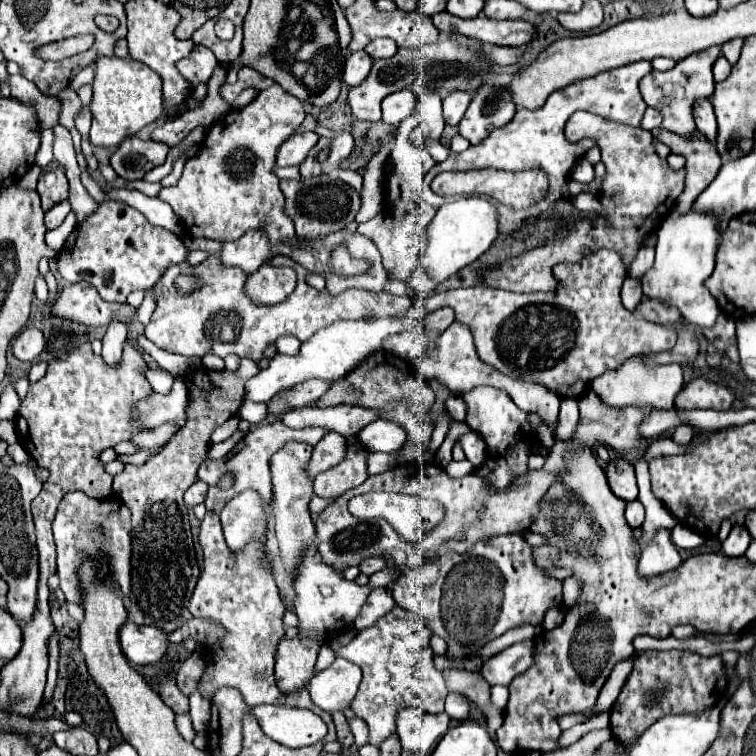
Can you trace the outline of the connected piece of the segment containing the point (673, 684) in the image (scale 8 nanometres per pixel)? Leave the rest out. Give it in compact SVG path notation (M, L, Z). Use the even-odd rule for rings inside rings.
M643 651L633 665L633 671L623 685L617 703L611 709L611 731L617 741L633 743L645 727L669 713L693 713L711 707L727 689L727 675L721 655L701 657L693 651ZM663 689L657 703L645 699L647 691ZM615 709L619 715L615 715Z

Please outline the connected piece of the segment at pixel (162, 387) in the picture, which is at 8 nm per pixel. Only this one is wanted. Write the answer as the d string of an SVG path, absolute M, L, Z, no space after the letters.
M147 367L145 369L145 379L151 383L153 391L163 393L163 395L169 393L169 389L171 389L171 385L175 381L173 373L169 373L169 371L161 369L161 367Z

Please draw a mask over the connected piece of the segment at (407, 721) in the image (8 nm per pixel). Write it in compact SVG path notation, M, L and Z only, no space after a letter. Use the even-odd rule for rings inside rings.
M401 707L395 717L395 731L401 739L401 747L409 749L409 753L429 753L447 729L447 713L429 715L417 707Z

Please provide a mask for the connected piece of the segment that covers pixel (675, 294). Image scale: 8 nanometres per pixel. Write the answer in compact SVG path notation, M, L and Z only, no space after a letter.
M675 211L661 223L661 227L657 231L657 237L659 237L659 243L657 243L655 263L641 277L643 295L647 299L659 299L665 305L677 307L687 323L693 323L693 325L699 325L699 327L713 327L721 309L719 309L717 301L713 299L713 295L709 293L709 289L705 287L705 279L713 273L713 267L715 267L715 253L717 253L717 245L719 245L717 217L715 215L705 215L705 213L693 213L693 211L689 211L689 213L677 213Z

